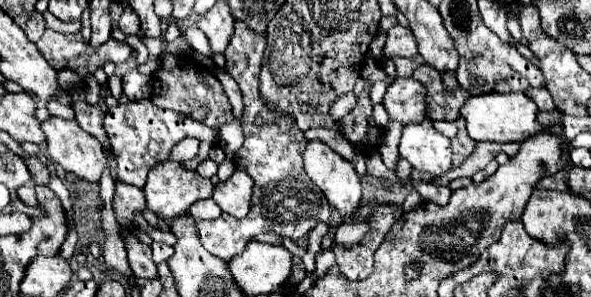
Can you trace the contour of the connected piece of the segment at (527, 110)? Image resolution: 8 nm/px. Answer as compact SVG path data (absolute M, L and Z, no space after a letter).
M479 94L471 96L459 110L465 118L469 136L477 142L523 142L535 136L543 128L551 128L555 134L561 134L561 126L541 126L537 122L537 106L523 94Z

